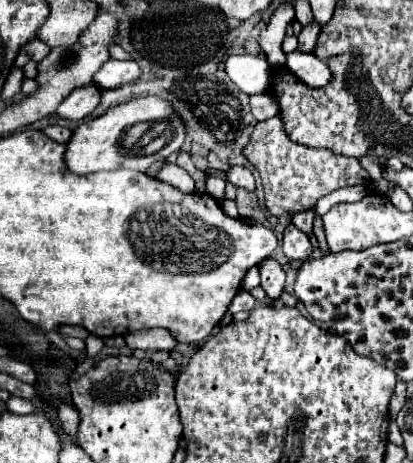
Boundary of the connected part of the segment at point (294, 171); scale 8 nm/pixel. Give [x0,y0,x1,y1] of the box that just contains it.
[242,118,370,216]

